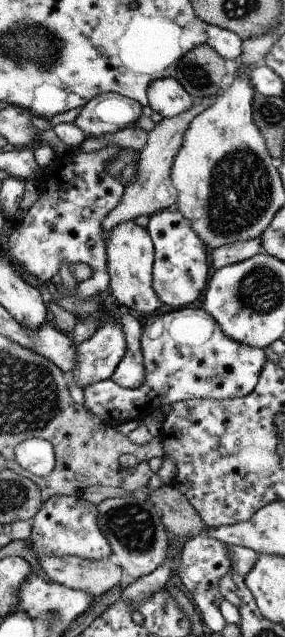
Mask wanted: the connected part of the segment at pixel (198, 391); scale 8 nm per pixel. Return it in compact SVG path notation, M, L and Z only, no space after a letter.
M187 306L159 315L154 314L143 321L142 328L141 347L145 381L139 387L124 388L109 378L91 383L83 390L83 407L91 415L99 417L101 421L113 427L133 421L138 423L142 421L143 417L155 413L160 407L177 403L177 401L187 399L217 399L219 401L219 399L245 397L255 389L260 373L263 371L263 365L267 361L263 349L249 347L249 345L229 339L219 327L219 323L203 308Z

